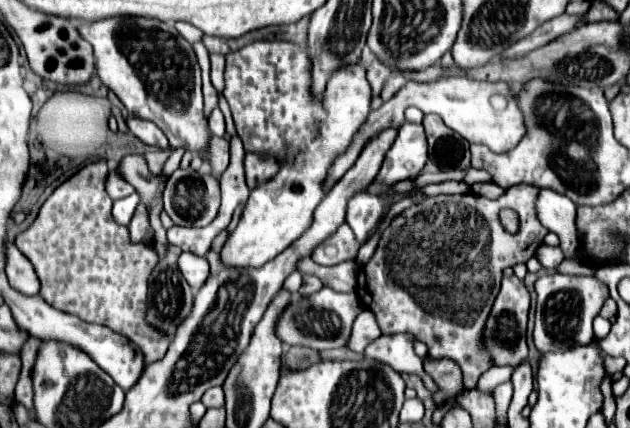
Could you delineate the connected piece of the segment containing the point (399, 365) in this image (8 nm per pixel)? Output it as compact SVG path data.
M382 334L378 340L368 344L364 356L392 366L398 374L416 374L422 379L427 390L433 394L438 391L438 387L422 368L422 358L414 354L412 340L414 340L412 336L404 334L394 334L394 336Z

